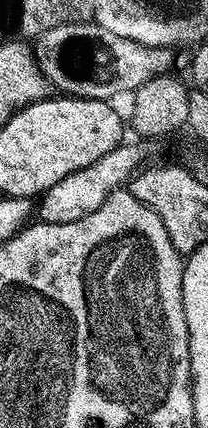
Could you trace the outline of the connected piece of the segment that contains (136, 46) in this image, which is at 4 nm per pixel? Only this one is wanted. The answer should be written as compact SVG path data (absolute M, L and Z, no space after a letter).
M94 21L70 23L49 29L48 32L39 35L39 38L34 42L33 52L38 67L48 82L54 88L56 86L61 89L62 94L72 98L106 99L109 101L123 93L132 94L147 81L155 76L164 75L171 69L172 52L168 48L145 46L139 42L130 41L129 38L117 37L115 33Z

